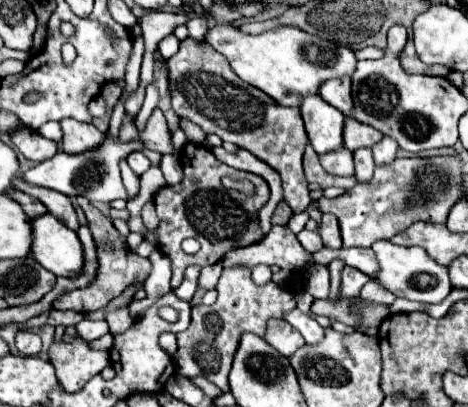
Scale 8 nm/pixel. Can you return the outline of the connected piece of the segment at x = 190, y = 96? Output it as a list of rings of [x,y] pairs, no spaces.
[[[185,38],[179,52],[167,60],[169,64],[169,90],[177,116],[189,118],[203,128],[205,134],[217,134],[223,142],[237,144],[281,174],[285,202],[291,210],[303,212],[311,198],[307,178],[301,166],[303,150],[307,144],[305,126],[299,108],[283,108],[265,92],[243,82],[229,66],[229,62],[207,46],[207,42],[195,42]]]

